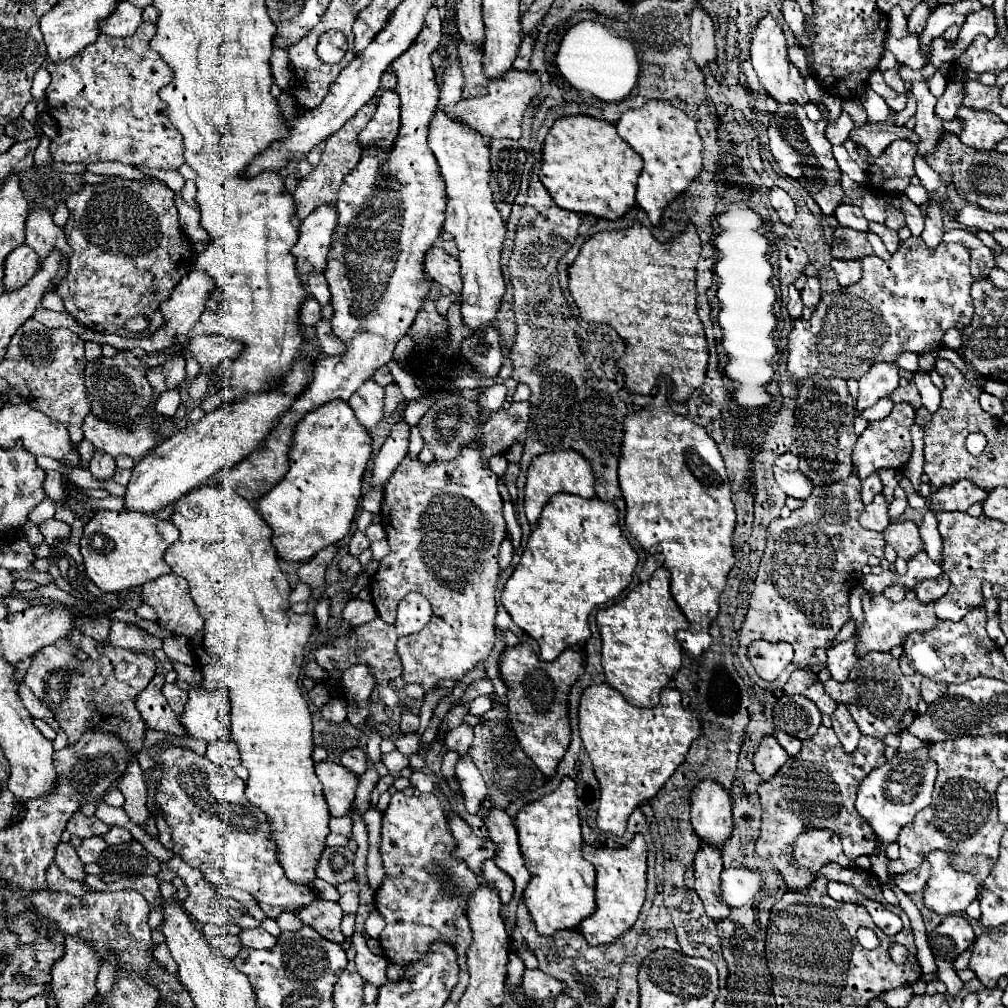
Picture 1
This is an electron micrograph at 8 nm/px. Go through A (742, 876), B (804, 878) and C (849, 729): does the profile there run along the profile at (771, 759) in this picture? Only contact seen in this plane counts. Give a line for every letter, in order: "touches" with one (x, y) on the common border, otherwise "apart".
A: apart
B: touches (777, 771)
C: apart

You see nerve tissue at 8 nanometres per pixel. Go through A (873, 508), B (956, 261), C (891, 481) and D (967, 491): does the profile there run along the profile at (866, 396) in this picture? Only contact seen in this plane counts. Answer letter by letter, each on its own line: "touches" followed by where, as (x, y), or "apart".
A: apart
B: touches (873, 363)
C: apart
D: apart

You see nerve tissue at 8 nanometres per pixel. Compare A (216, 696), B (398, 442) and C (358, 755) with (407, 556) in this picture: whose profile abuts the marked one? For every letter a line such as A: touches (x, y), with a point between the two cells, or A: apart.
A: apart
B: touches (393, 469)
C: apart

